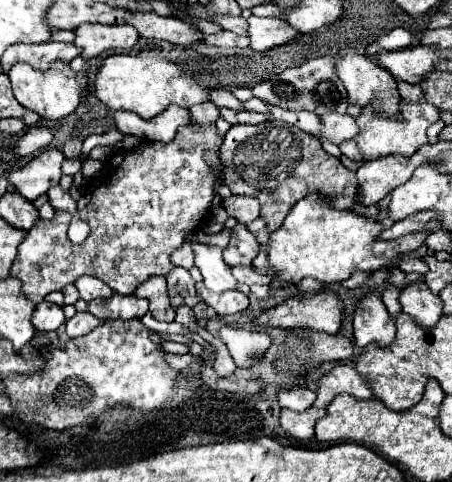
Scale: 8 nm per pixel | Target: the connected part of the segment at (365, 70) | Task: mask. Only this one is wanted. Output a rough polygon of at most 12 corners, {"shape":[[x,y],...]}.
{"shape":[[353,51],[335,69],[349,103],[397,115],[399,93],[387,69]]}

